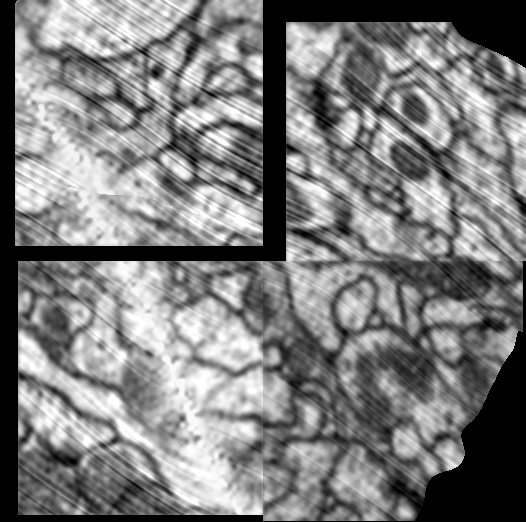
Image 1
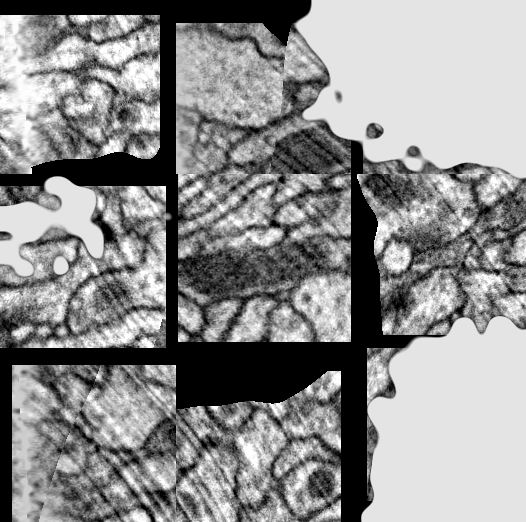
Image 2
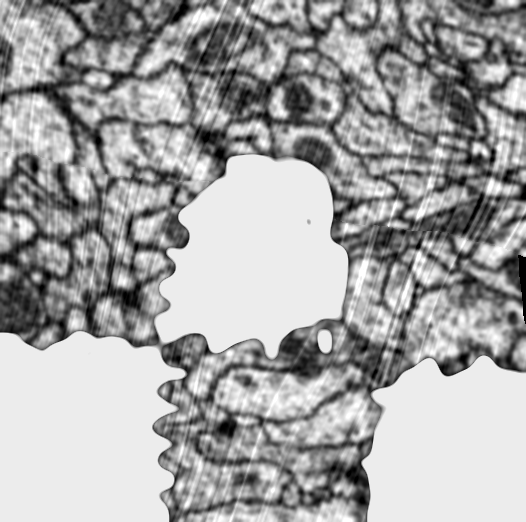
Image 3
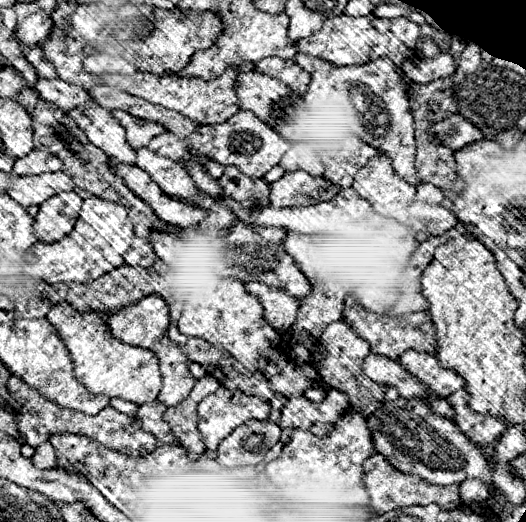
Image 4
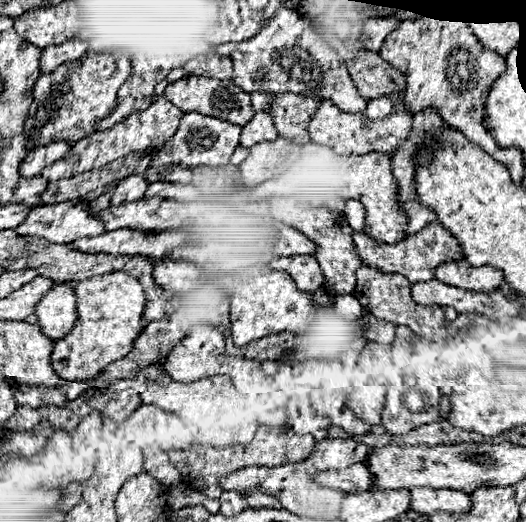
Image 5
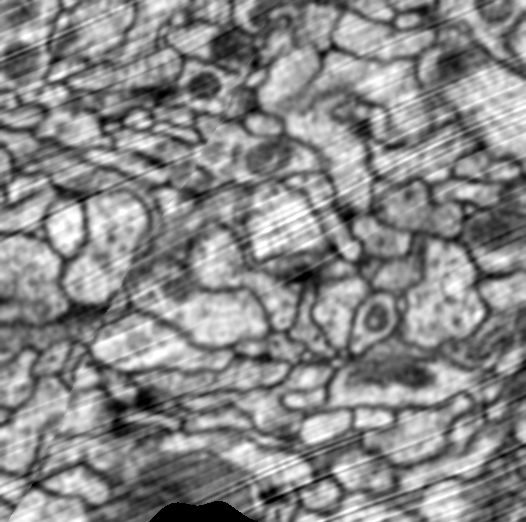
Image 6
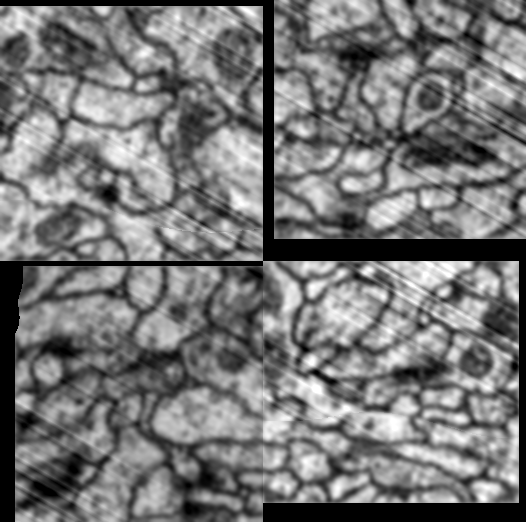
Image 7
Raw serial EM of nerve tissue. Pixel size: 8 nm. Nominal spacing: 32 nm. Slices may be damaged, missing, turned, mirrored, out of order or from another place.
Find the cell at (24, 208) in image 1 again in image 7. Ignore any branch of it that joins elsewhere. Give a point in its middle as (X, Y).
(508, 78)

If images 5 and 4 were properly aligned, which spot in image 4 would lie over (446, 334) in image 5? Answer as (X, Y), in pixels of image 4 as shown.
(378, 410)

